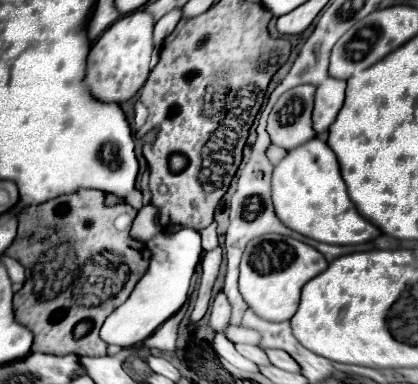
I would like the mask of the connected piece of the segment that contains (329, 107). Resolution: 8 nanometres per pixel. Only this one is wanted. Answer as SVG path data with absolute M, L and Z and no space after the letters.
M326 78L314 94L314 110L312 110L312 128L320 136L324 134L330 124L336 120L336 114L340 112L344 104L344 90L346 82L336 78Z

